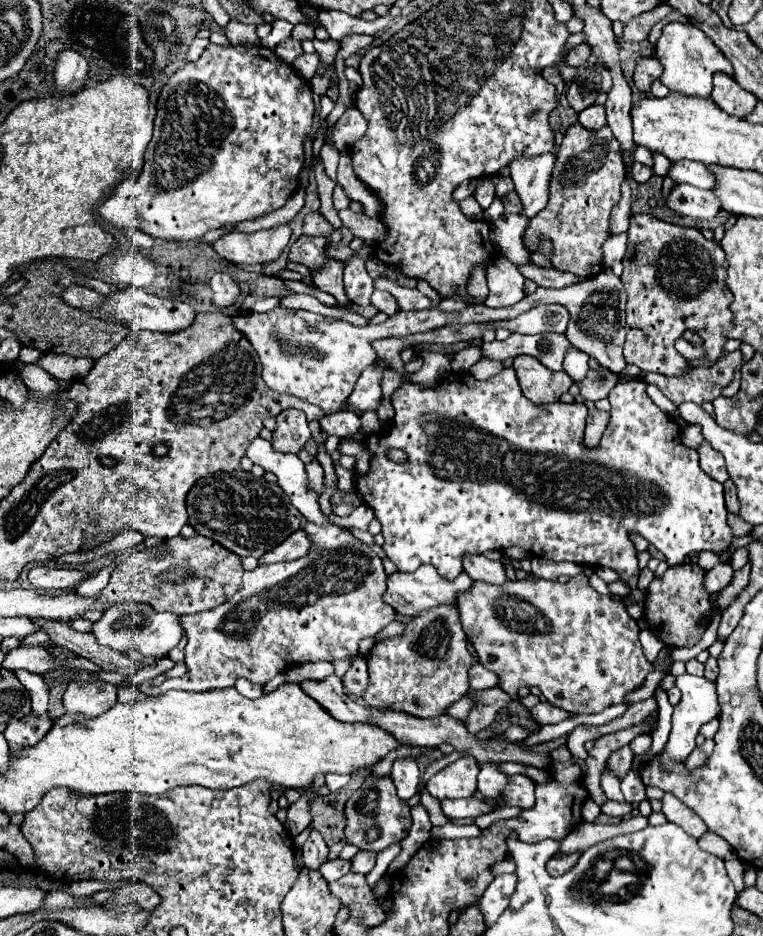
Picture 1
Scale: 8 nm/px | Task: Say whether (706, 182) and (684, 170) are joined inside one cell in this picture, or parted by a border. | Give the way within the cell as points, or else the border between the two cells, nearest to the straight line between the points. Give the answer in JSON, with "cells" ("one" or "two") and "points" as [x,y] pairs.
{"cells":"one","points":[[689,175]]}

